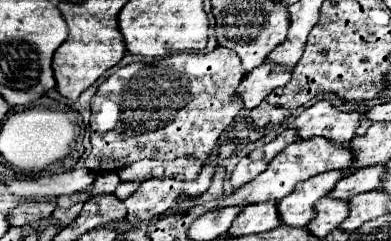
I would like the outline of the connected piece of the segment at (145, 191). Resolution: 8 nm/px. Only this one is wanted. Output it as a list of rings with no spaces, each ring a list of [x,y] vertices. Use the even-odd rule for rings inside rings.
[[[216,161],[202,167],[200,175],[194,181],[176,181],[176,179],[150,179],[140,183],[140,187],[124,199],[128,209],[124,221],[126,223],[148,223],[154,217],[172,209],[178,195],[202,195],[208,191],[212,173],[216,169]]]

